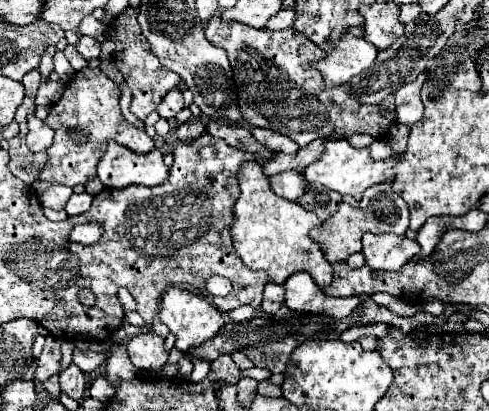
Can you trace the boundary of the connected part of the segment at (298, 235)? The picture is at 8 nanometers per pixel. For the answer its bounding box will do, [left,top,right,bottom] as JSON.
[231,162,333,290]

